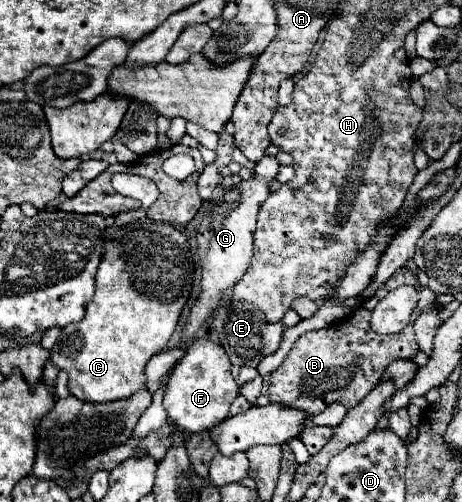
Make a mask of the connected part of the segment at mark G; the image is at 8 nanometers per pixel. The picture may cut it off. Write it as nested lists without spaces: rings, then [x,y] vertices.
[[[265,156],[257,162],[253,180],[243,180],[233,190],[223,192],[217,200],[203,204],[203,218],[201,218],[199,236],[197,236],[199,258],[203,264],[203,280],[201,280],[199,300],[195,302],[189,314],[189,322],[183,330],[185,342],[189,342],[197,334],[197,330],[203,328],[203,322],[213,314],[221,296],[231,286],[235,286],[235,282],[249,268],[251,258],[253,258],[253,232],[257,224],[257,212],[259,212],[259,206],[265,202],[265,198],[271,194],[267,184],[275,180],[277,168],[279,168],[279,162],[275,160],[275,156]]]

